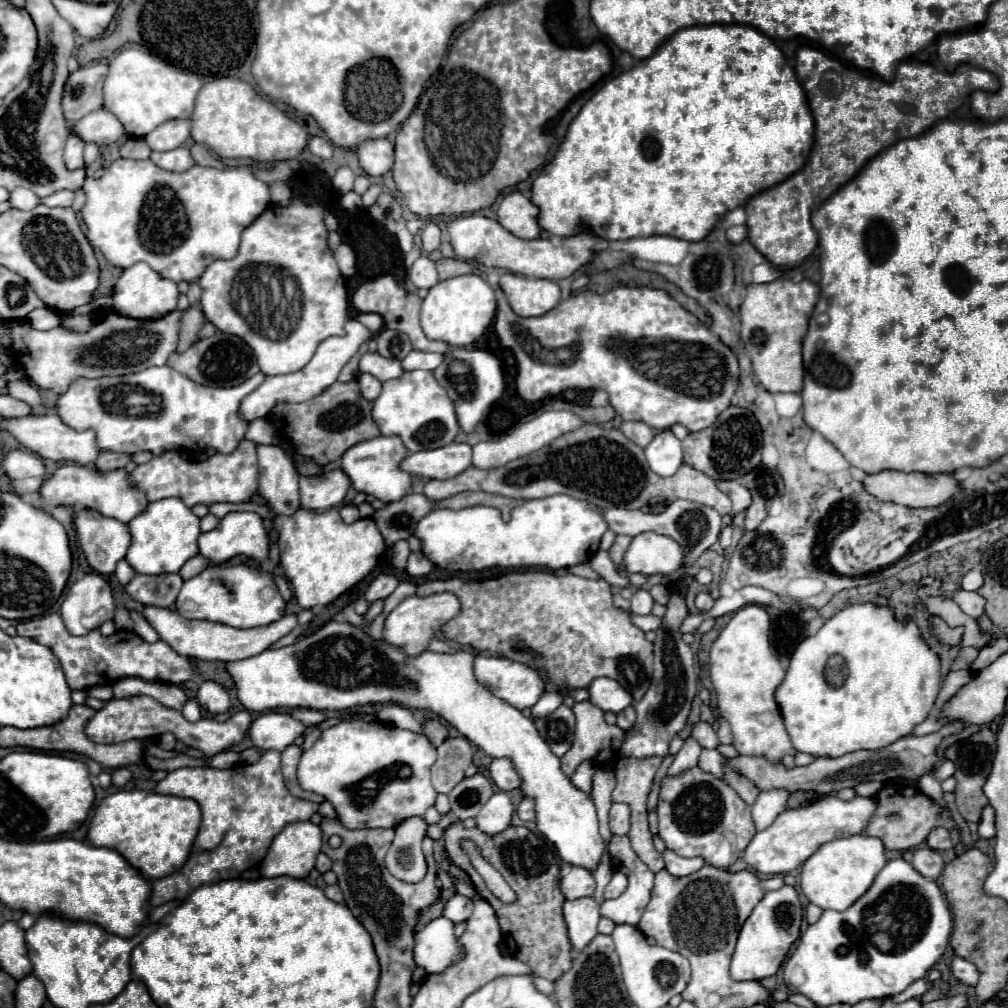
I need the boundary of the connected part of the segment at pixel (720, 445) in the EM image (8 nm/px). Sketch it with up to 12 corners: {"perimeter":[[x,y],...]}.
{"perimeter":[[729,406],[687,434],[683,462],[737,480],[761,462],[753,412]]}

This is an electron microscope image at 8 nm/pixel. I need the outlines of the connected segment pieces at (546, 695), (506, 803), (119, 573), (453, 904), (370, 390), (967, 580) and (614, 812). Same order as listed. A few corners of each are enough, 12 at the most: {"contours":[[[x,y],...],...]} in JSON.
{"contours":[[[543,692],[531,708],[533,718],[557,710],[563,702],[561,692]],[[505,792],[479,810],[481,832],[493,836],[511,824],[513,804]],[[121,560],[117,564],[115,576],[127,586],[135,576],[135,570]],[[455,892],[443,916],[457,922],[473,912],[473,900]],[[359,374],[357,382],[367,400],[381,394],[381,382],[371,374]],[[973,568],[965,574],[961,588],[979,590],[983,586],[983,572]],[[613,802],[609,826],[613,834],[627,834],[631,810]]]}

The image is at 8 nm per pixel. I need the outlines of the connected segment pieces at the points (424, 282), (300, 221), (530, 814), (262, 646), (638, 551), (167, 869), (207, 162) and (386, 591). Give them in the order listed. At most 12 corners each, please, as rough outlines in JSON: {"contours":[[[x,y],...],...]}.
{"contours":[[[415,260],[409,278],[417,288],[431,288],[439,282],[433,260]],[[321,198],[269,204],[201,306],[267,376],[345,334]],[[525,796],[517,814],[521,820],[535,820],[535,802]],[[145,606],[177,654],[221,662],[257,656],[297,626],[297,614],[241,630]],[[655,532],[633,536],[627,572],[673,574],[683,554],[677,542]],[[103,798],[89,840],[145,878],[177,872],[199,832],[191,798]],[[191,144],[189,152],[199,166],[223,166],[205,146]],[[379,574],[365,592],[367,602],[387,598],[399,580]]]}

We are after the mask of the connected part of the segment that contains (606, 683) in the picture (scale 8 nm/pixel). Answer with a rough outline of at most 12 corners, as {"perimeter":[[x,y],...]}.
{"perimeter":[[595,678],[589,702],[619,714],[633,704],[629,692],[611,678]]}

